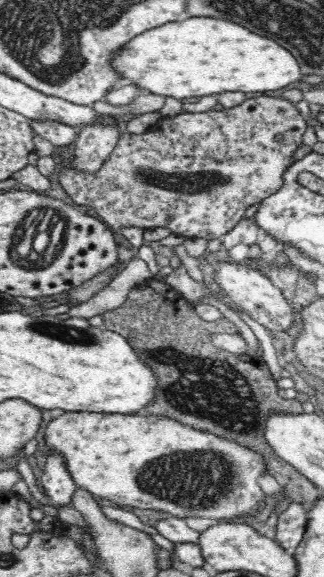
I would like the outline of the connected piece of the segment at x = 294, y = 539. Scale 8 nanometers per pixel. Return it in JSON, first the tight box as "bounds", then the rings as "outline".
{"bounds":[275,498,308,552],"outline":[[[294,498],[288,508],[279,514],[275,527],[275,541],[288,552],[293,552],[304,536],[308,508]]]}

